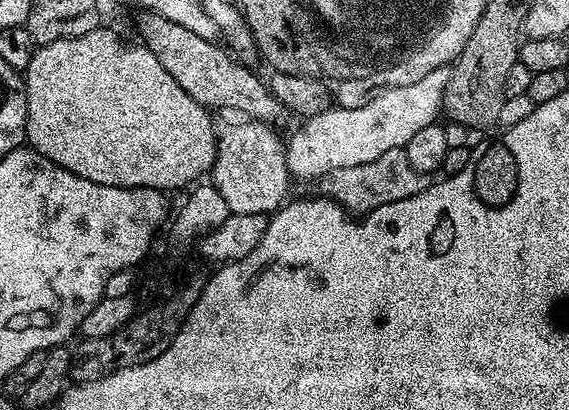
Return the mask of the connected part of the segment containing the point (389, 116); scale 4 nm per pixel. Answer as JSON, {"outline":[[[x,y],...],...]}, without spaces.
{"outline":[[[440,67],[433,73],[427,73],[427,77],[420,81],[377,91],[373,99],[359,109],[343,109],[334,105],[328,111],[308,116],[302,122],[305,124],[285,143],[290,176],[294,180],[316,181],[323,173],[331,173],[331,169],[367,165],[367,161],[375,161],[375,157],[383,157],[383,153],[391,149],[404,149],[419,129],[438,122],[449,77],[450,72]]]}

